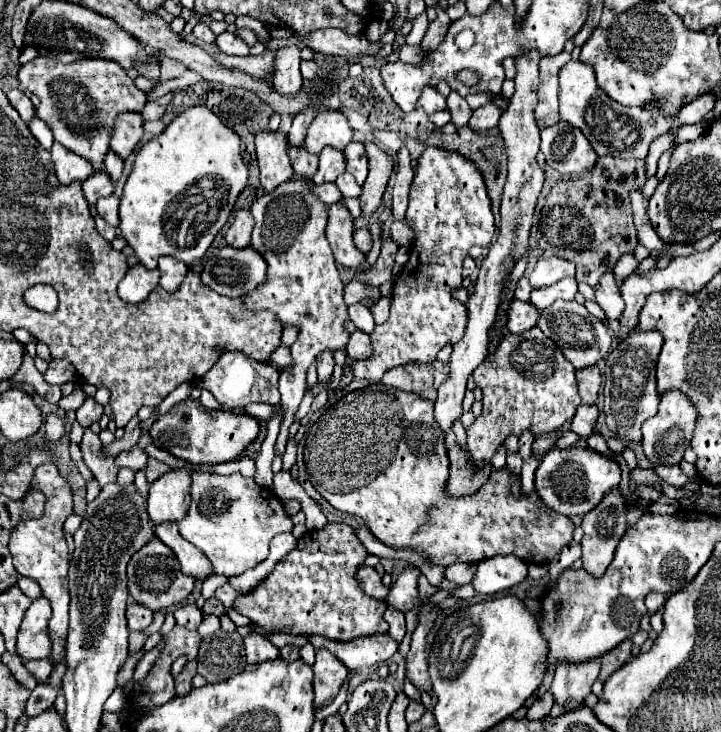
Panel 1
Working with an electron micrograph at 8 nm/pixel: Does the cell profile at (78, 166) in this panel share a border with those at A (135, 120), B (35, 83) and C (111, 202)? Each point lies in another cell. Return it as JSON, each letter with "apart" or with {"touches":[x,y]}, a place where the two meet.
{"A":"apart","B":{"touches":[76,153]},"C":"apart"}

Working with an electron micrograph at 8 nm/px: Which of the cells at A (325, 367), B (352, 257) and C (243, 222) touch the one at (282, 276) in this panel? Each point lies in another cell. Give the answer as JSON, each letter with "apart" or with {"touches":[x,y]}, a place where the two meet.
{"A":{"touches":[323,351]},"B":{"touches":[327,238]},"C":{"touches":[252,227]}}

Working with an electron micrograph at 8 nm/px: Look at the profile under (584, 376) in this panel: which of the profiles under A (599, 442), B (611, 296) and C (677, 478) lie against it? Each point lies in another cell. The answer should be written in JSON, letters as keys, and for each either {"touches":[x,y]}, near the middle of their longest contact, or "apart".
{"A":"apart","B":"apart","C":"apart"}

